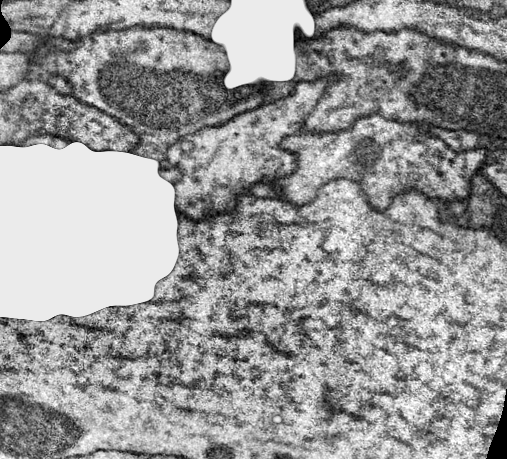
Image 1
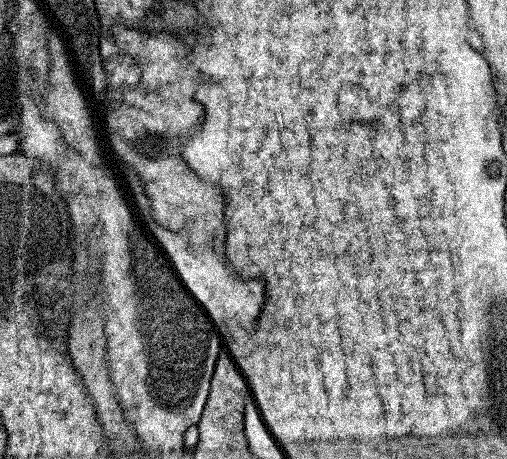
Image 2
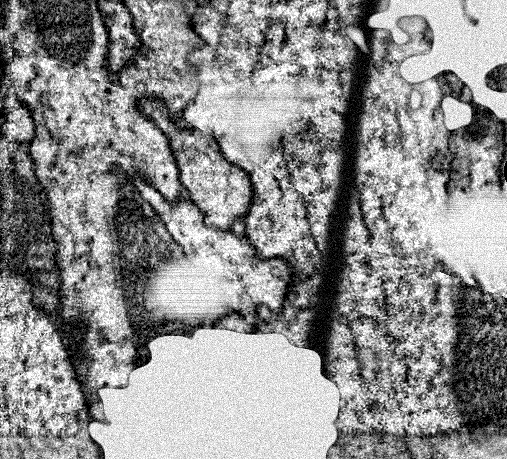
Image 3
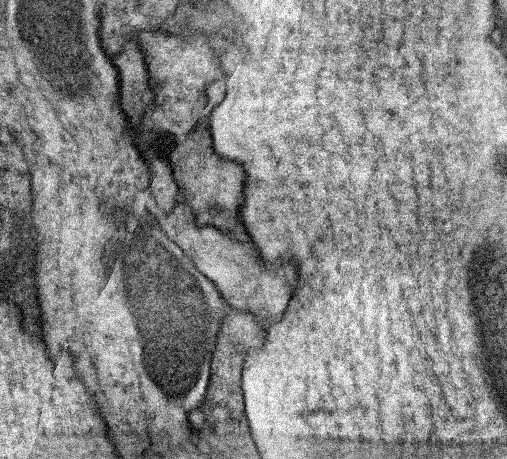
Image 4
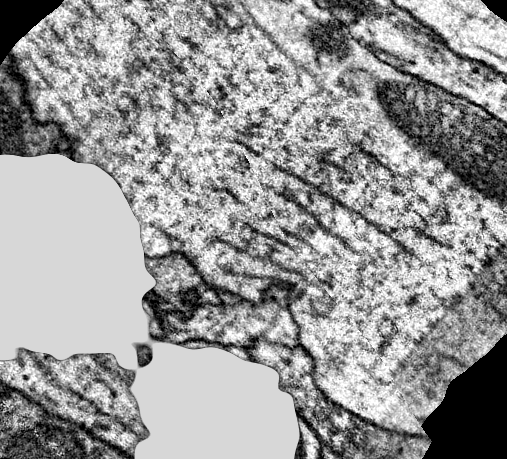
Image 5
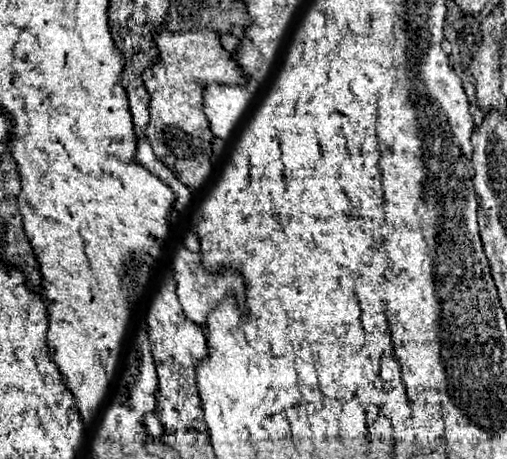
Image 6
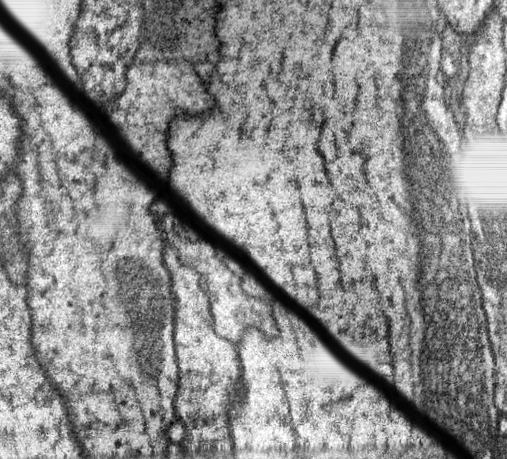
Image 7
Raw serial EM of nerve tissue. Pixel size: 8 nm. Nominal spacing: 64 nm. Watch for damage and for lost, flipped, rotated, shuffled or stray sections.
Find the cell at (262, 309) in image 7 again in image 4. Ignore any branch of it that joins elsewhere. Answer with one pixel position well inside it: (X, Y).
(242, 277)

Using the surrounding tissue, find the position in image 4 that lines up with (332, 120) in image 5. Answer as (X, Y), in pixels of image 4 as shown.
(439, 218)

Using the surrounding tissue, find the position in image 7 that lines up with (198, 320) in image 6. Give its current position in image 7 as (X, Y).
(229, 332)

